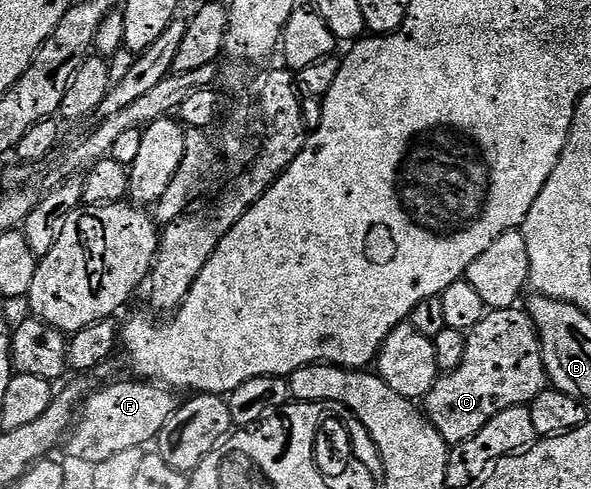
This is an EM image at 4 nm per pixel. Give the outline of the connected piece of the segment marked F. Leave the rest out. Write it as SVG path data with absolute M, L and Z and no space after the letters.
M154 380L134 381L115 382L96 394L88 393L82 399L77 421L65 439L69 457L92 468L119 452L143 448L147 446L146 442L154 443L158 439L161 428L165 428L165 420L177 412L180 395Z

